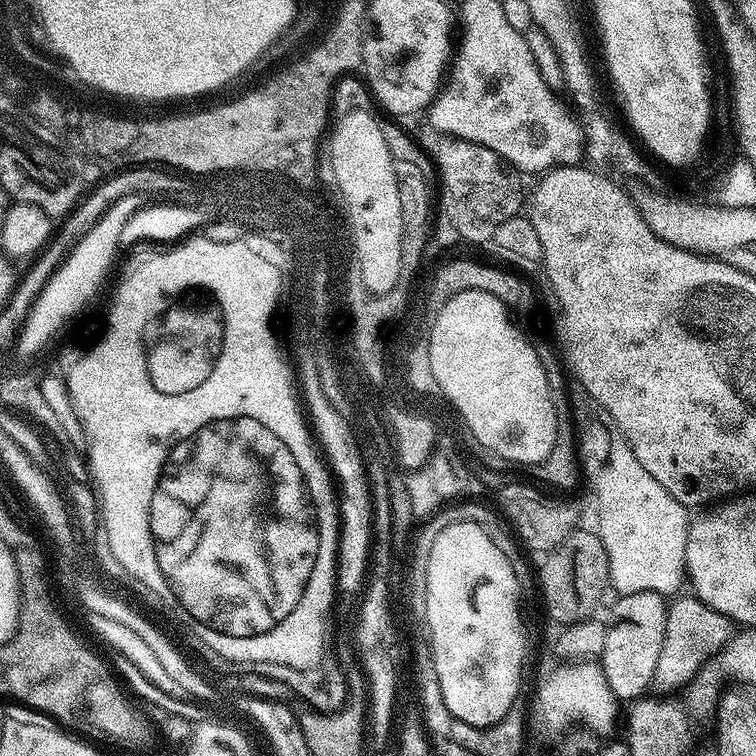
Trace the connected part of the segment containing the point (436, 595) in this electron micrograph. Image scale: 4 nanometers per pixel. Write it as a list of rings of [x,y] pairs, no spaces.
[[[458,522],[454,526],[449,526],[440,535],[440,541],[432,548],[432,573],[428,577],[430,578],[430,596],[426,596],[426,618],[429,626],[429,642],[432,644],[434,669],[437,670],[438,685],[441,687],[446,710],[454,718],[458,718],[470,726],[489,728],[489,726],[498,723],[502,718],[506,718],[506,714],[512,708],[512,704],[521,695],[520,675],[523,674],[524,668],[526,668],[526,661],[520,657],[520,633],[526,627],[522,622],[516,624],[516,602],[522,596],[522,592],[516,589],[519,584],[518,578],[514,578],[514,570],[510,566],[506,554],[502,554],[502,550],[498,550],[498,546],[494,546],[490,542],[490,537],[487,536],[486,530],[482,530],[482,526],[478,526],[474,522]]]

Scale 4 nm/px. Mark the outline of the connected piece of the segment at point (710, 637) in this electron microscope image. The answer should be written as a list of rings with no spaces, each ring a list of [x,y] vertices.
[[[677,595],[668,604],[666,630],[662,638],[662,654],[658,658],[658,666],[654,666],[654,678],[652,679],[652,688],[660,691],[657,692],[660,694],[672,694],[668,692],[674,691],[675,688],[676,691],[683,689],[689,681],[697,679],[701,675],[700,667],[719,648],[721,651],[734,636],[732,620],[697,600],[695,595],[684,595]]]

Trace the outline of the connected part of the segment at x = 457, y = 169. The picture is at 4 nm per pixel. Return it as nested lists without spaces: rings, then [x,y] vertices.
[[[456,137],[437,139],[436,149],[430,152],[434,161],[435,171],[438,173],[438,204],[444,207],[443,241],[451,241],[456,246],[461,240],[491,243],[495,230],[510,217],[519,215],[522,204],[521,175],[507,161],[501,159],[496,152],[478,143]]]

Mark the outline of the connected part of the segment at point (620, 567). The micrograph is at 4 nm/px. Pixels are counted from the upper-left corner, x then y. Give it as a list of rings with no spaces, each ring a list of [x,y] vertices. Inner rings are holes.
[[[638,458],[628,460],[630,466],[630,496],[624,498],[624,490],[614,490],[612,484],[599,486],[597,498],[601,504],[598,510],[606,514],[601,522],[600,541],[606,546],[608,555],[608,579],[613,589],[617,588],[620,596],[638,594],[639,592],[658,592],[668,598],[681,591],[680,583],[685,583],[686,538],[690,523],[689,509],[678,503],[651,474],[638,462]]]

